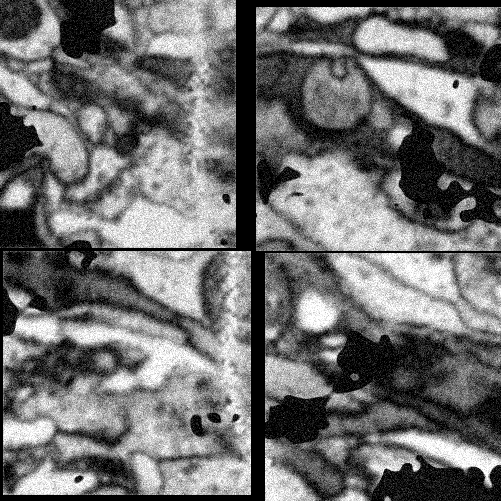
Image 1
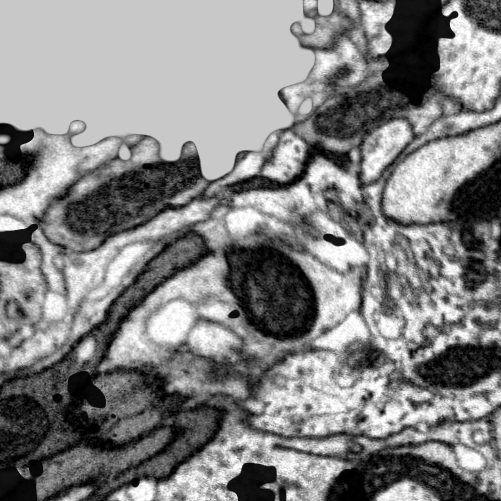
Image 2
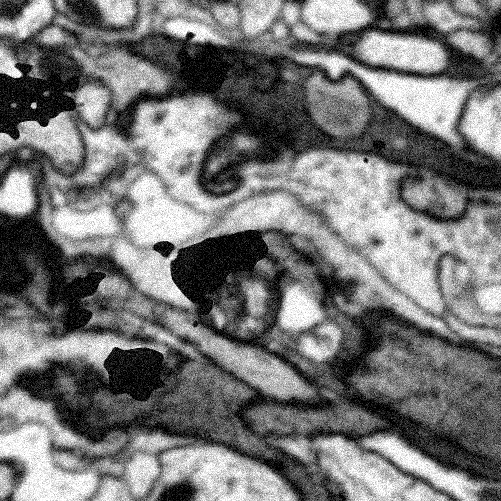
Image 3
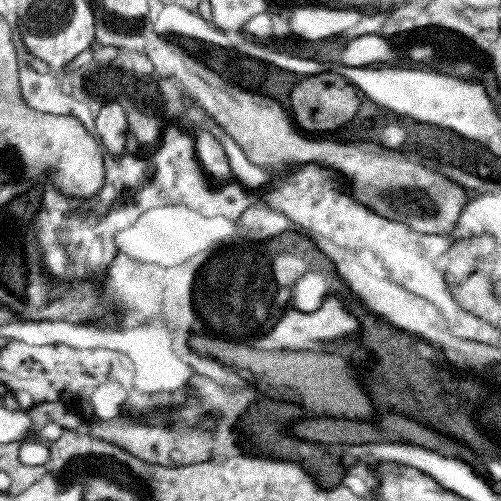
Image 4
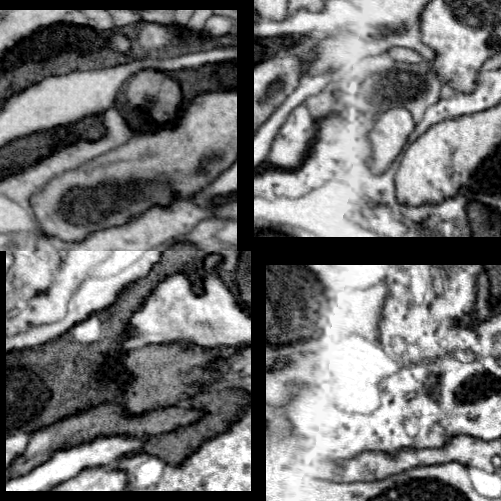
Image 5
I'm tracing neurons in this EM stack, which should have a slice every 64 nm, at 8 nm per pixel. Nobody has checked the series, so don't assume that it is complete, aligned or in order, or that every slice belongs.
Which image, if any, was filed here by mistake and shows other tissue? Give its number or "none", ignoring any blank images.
none

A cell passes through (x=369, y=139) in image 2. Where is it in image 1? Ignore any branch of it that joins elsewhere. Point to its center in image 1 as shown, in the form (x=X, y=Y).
(x=91, y=119)

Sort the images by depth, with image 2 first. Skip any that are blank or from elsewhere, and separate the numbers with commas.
2, 5, 4, 1, 3

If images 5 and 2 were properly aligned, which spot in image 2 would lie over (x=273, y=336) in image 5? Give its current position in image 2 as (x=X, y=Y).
(x=265, y=329)

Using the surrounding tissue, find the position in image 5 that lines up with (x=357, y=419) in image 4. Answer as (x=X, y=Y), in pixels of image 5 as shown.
(x=153, y=403)

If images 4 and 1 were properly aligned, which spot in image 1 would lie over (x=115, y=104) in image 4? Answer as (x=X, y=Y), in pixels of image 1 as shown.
(x=96, y=111)

